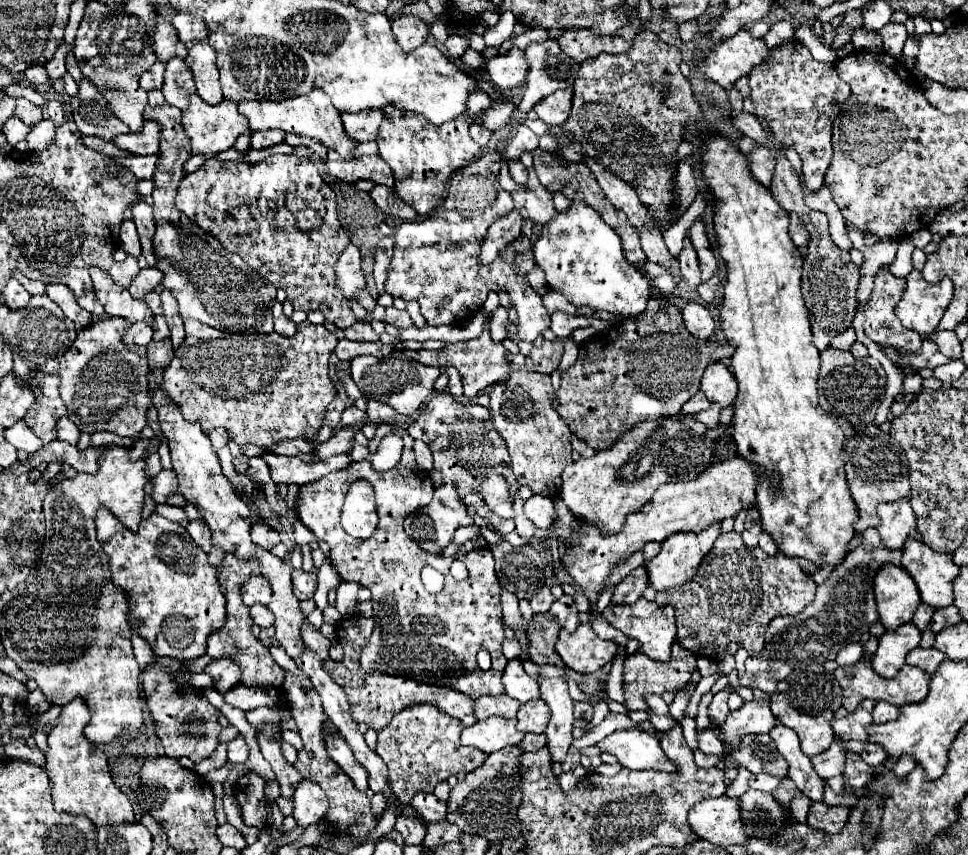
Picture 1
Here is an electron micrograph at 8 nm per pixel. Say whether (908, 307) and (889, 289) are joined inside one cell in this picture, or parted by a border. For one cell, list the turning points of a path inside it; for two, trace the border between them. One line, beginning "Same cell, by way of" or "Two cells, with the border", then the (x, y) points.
Two cells, with the border (906, 278), (906, 288), (895, 308), (895, 314), (903, 326), (916, 330), (916, 333), (922, 335)

